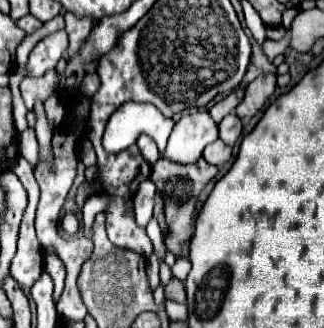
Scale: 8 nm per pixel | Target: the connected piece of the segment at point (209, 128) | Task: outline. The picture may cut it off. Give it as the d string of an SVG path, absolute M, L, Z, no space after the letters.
M206 110L186 114L176 122L162 158L176 164L194 164L214 140L218 140L218 124L212 122Z

